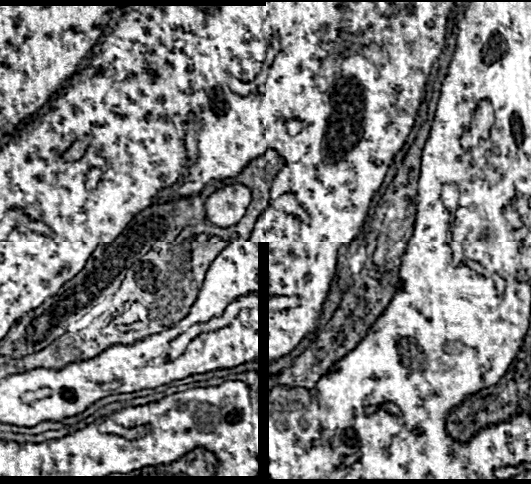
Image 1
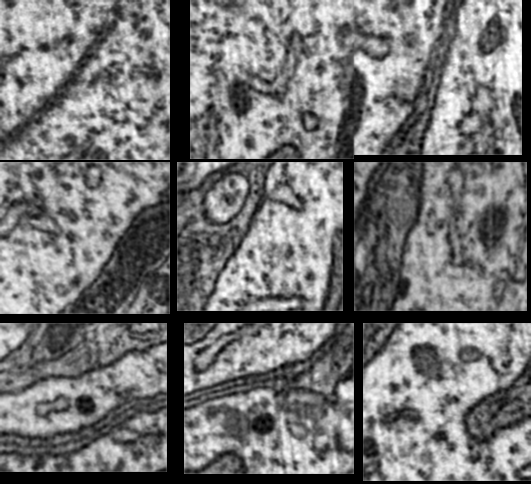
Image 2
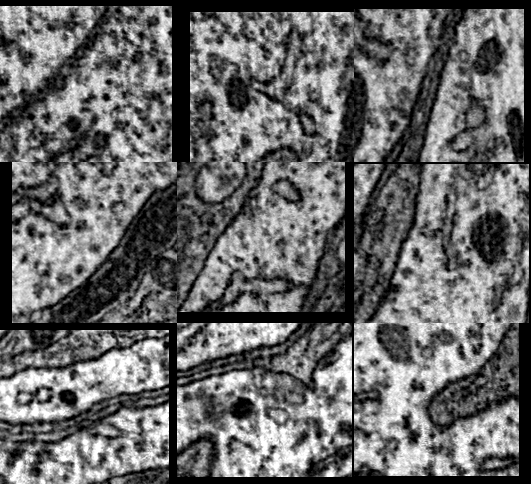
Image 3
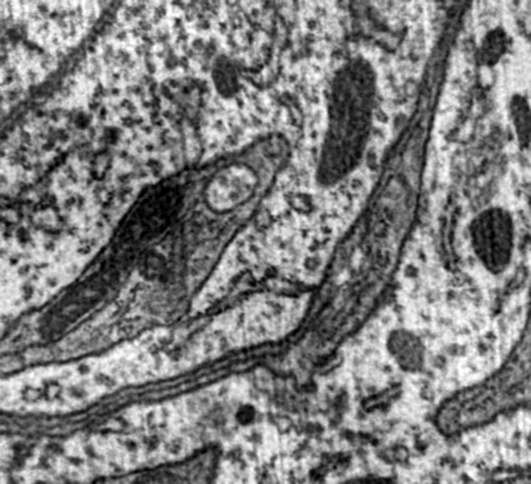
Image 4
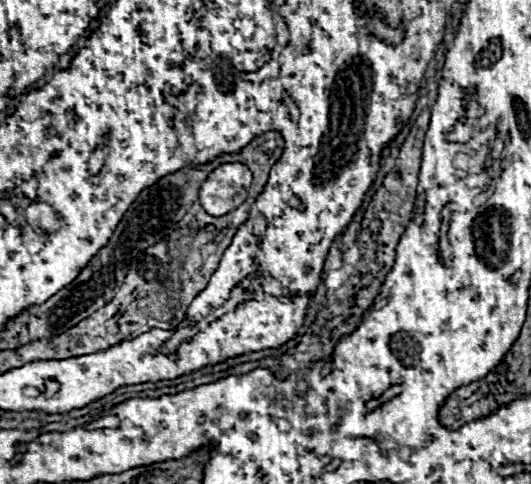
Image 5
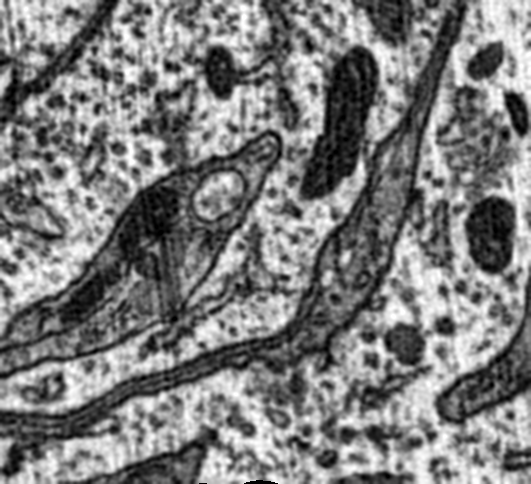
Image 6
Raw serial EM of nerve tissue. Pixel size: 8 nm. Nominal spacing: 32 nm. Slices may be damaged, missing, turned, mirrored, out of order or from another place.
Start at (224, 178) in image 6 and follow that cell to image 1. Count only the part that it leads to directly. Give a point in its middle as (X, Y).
(226, 208)

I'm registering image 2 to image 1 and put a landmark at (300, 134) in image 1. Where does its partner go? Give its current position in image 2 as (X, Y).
(318, 129)

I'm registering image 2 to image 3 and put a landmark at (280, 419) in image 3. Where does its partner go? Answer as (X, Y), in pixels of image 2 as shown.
(300, 434)

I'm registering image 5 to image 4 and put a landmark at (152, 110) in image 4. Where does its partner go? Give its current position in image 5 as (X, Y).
(149, 111)

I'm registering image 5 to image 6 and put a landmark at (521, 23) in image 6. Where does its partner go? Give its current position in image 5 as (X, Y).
(522, 16)

